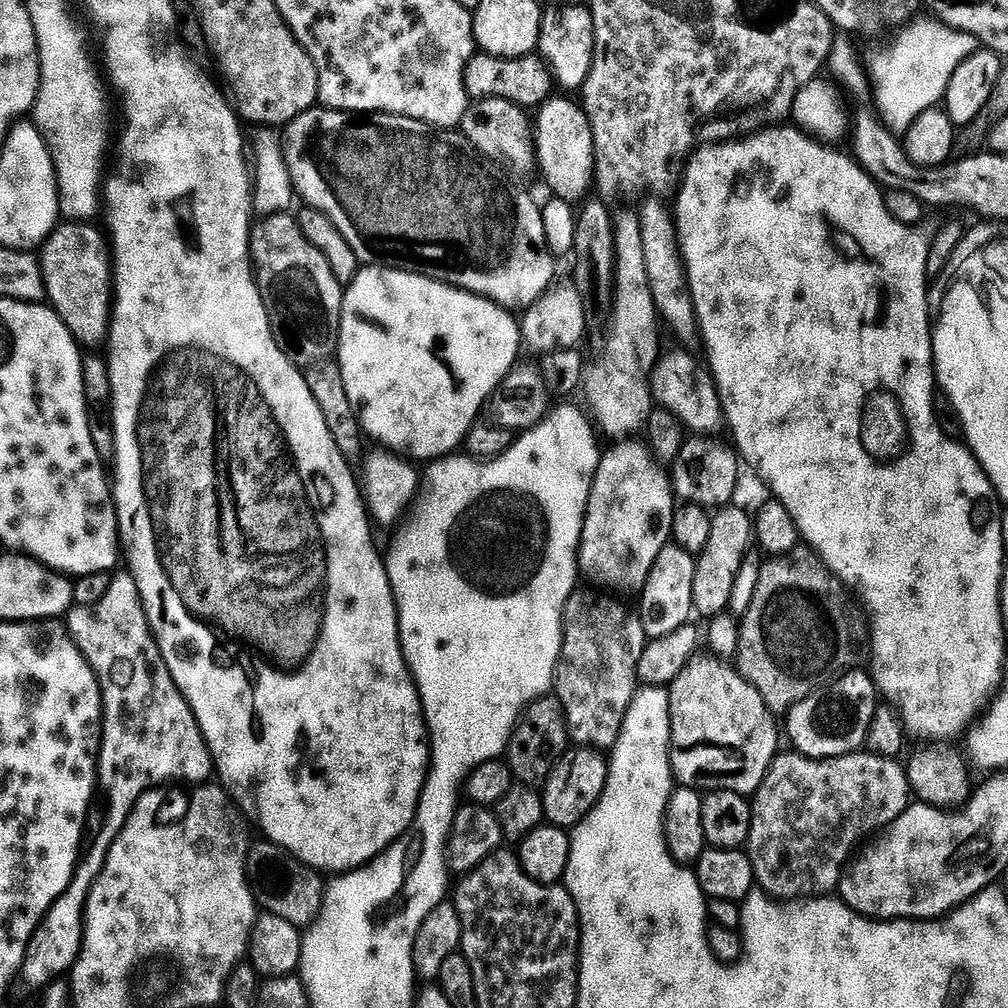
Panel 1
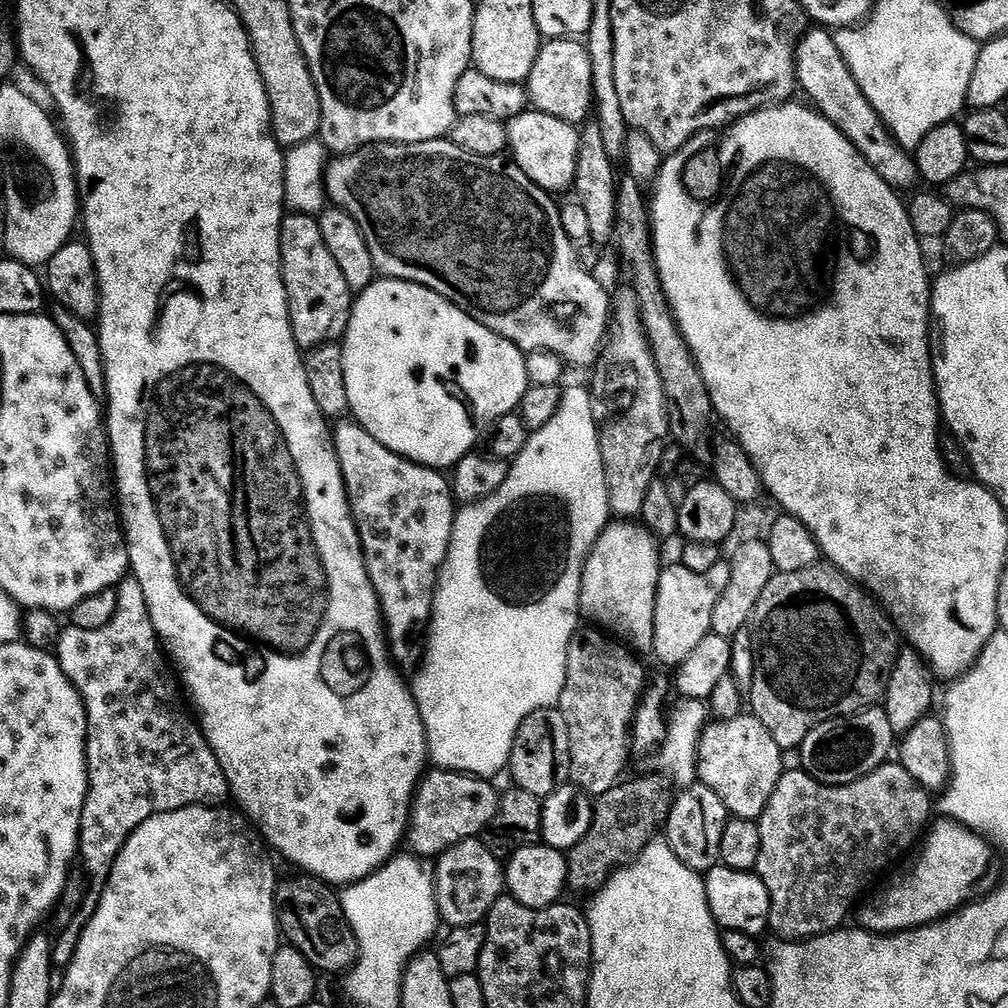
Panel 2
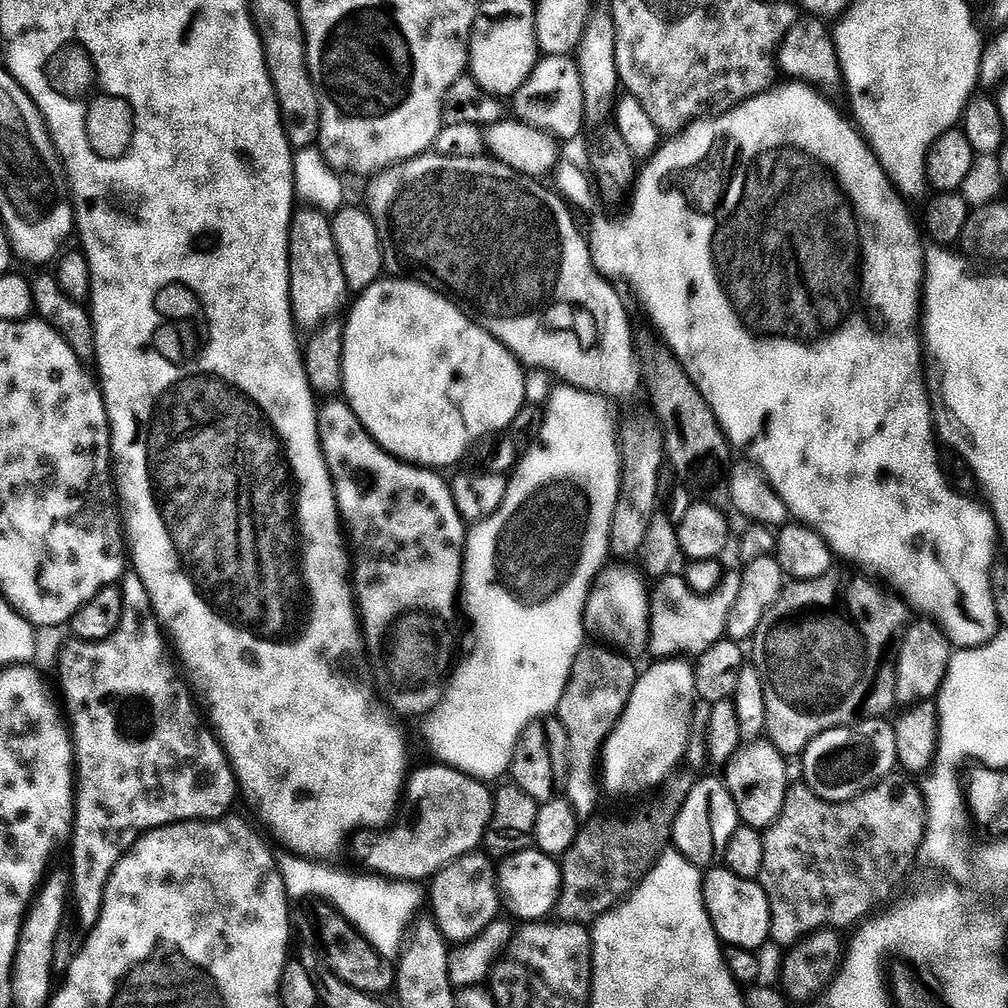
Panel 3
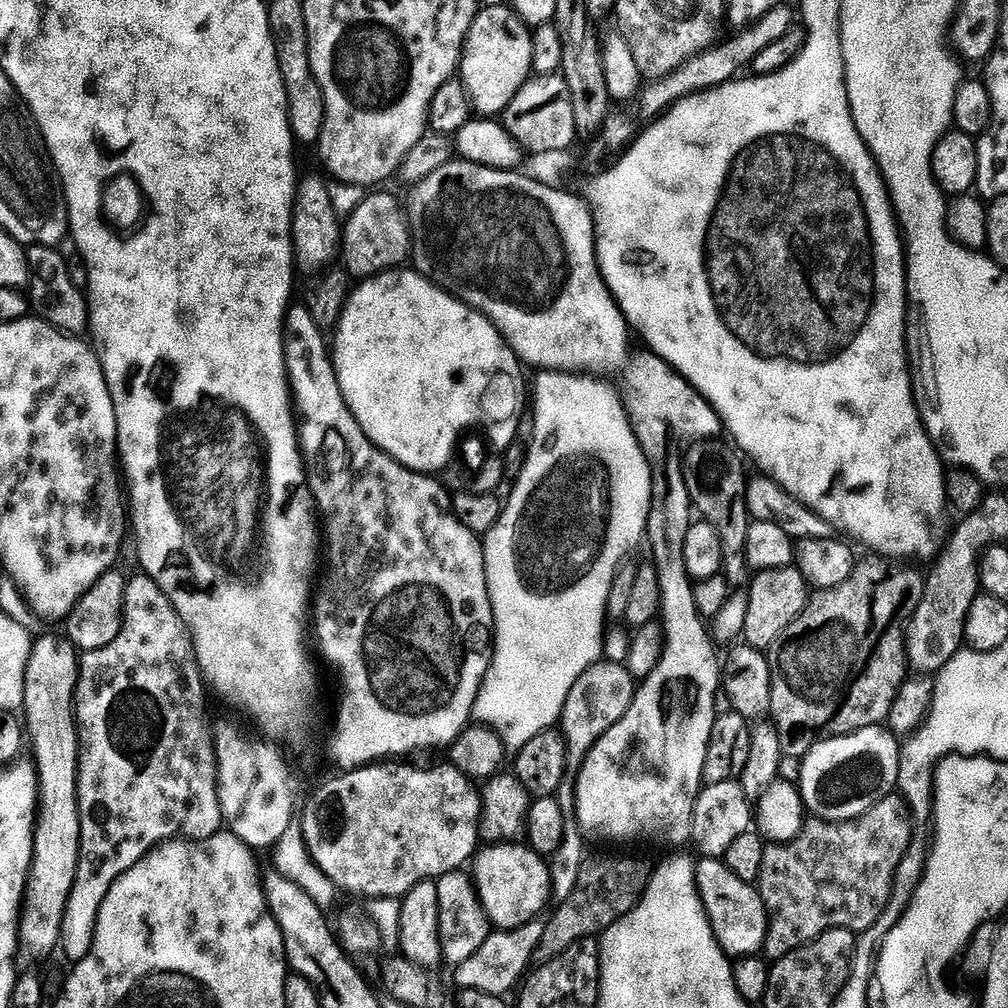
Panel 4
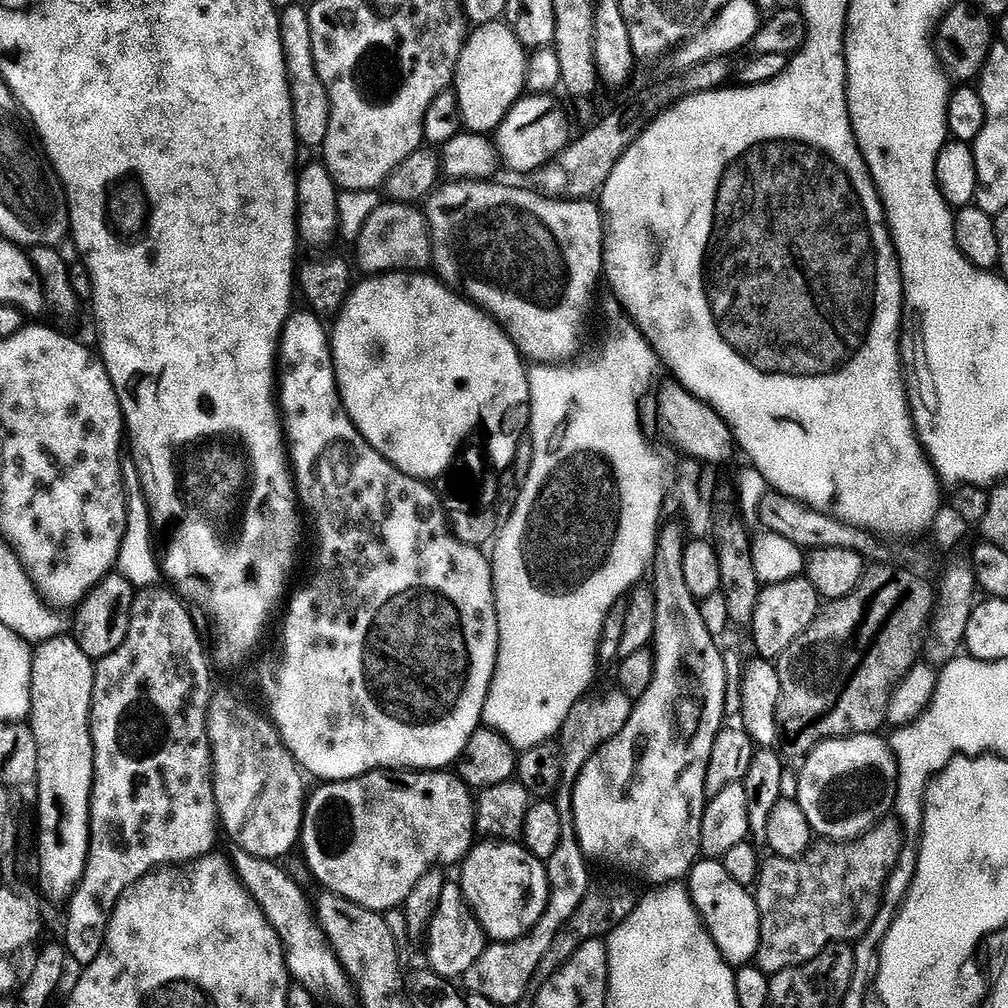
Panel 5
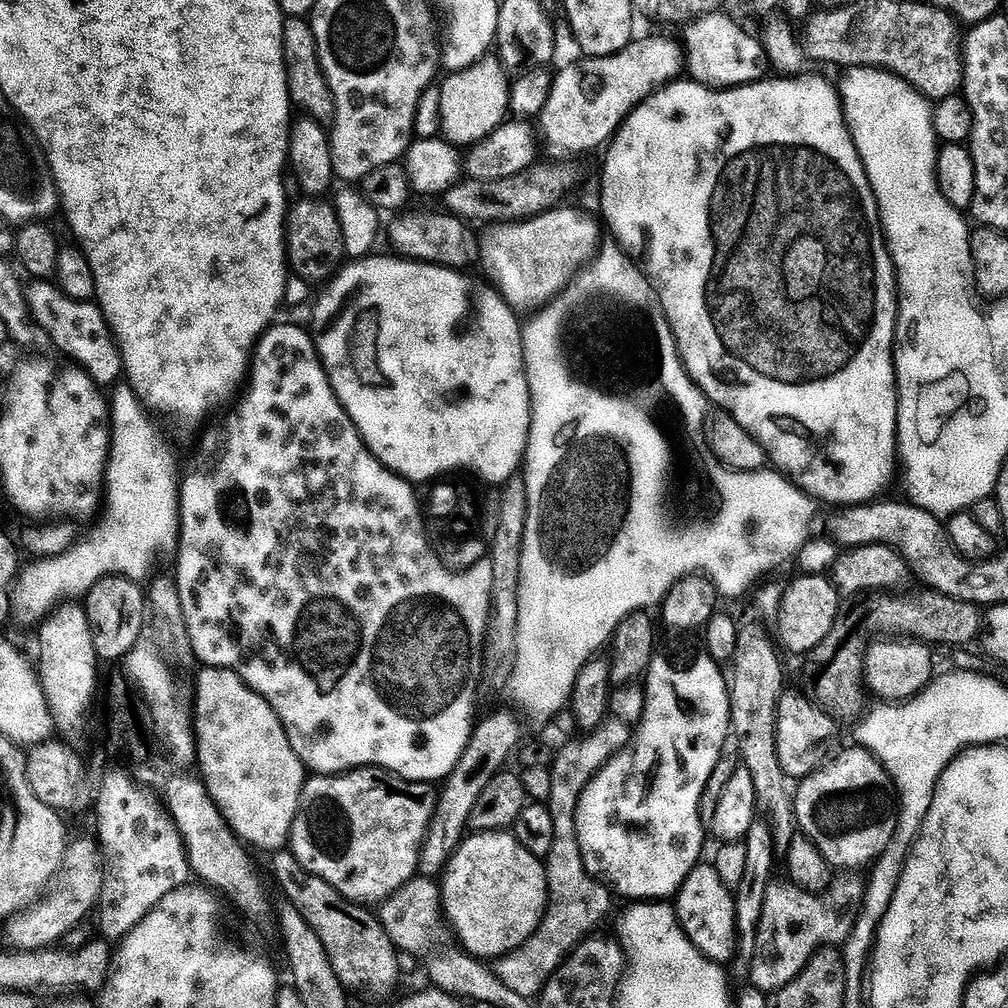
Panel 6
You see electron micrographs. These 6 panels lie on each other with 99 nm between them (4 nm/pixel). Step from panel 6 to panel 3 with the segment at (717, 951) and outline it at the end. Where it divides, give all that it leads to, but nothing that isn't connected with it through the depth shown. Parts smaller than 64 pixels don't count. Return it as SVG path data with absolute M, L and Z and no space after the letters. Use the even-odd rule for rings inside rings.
M712 866L703 873L704 905L710 914L712 928L716 936L728 948L742 948L755 953L765 943L769 943L772 934L772 915L770 902L755 880L738 878L729 868Z

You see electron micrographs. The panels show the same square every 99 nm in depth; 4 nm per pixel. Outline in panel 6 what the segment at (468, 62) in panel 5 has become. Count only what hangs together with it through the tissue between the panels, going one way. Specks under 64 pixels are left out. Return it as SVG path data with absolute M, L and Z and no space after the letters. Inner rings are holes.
M484 56L472 66L451 73L440 89L440 132L457 146L473 146L491 135L505 122L509 113L511 83L497 57Z

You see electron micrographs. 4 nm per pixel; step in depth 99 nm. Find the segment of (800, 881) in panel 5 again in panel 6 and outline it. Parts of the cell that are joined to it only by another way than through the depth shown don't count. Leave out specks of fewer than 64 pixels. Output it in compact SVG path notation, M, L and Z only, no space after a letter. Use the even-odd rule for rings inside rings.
M840 874L831 881L830 887L823 894L810 892L792 882L791 879L773 879L768 885L765 905L762 906L760 925L757 930L757 948L755 959L751 961L751 987L771 994L777 988L791 982L808 963L812 955L821 948L843 945L843 940L852 932L856 916L844 912L855 900L866 895L865 881L856 874Z

